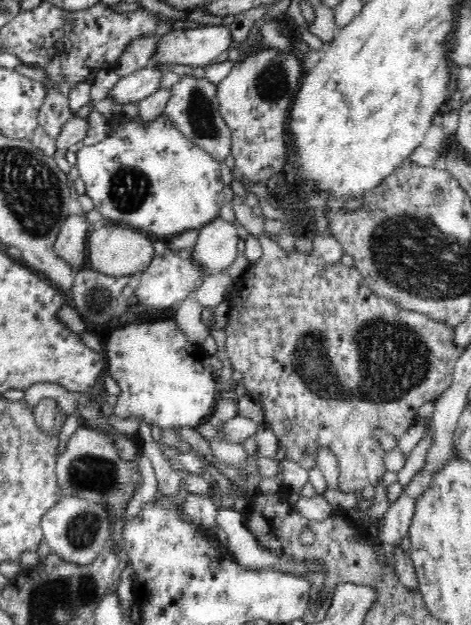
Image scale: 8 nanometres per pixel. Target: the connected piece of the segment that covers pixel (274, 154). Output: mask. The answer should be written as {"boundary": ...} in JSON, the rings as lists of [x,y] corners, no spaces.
{"boundary":[[[259,47],[233,66],[230,73],[217,85],[217,99],[220,115],[224,118],[231,132],[230,154],[235,159],[236,174],[246,182],[264,183],[271,176],[282,171],[283,165],[289,162],[289,145],[285,121],[290,117],[293,99],[299,91],[303,69],[300,55],[282,53],[275,49]]]}

